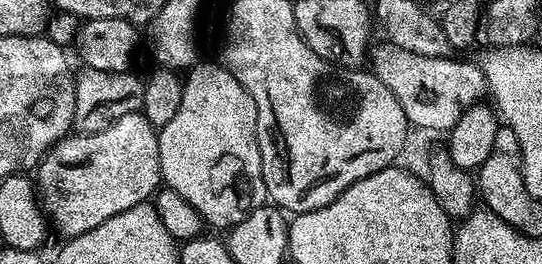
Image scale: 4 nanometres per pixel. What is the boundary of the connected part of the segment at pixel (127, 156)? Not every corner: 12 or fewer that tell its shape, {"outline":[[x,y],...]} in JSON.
{"outline":[[141,111],[62,139],[36,187],[66,237],[159,190]]}

